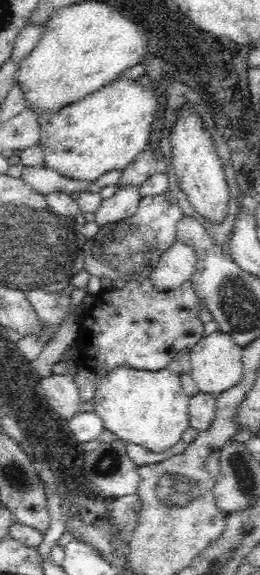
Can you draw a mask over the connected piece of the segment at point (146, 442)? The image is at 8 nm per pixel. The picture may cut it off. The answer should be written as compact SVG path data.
M118 366L96 380L93 396L95 412L102 418L105 429L116 433L125 443L129 441L143 446L151 453L169 451L191 426L188 396L184 393L179 375L169 367L150 371Z

